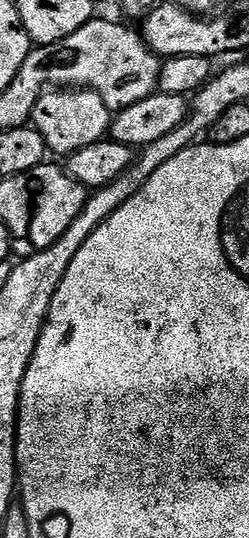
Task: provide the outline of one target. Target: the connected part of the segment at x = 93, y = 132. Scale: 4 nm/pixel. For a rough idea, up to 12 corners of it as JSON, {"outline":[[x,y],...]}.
{"outline":[[49,89],[31,126],[67,157],[111,132],[90,89]]}

